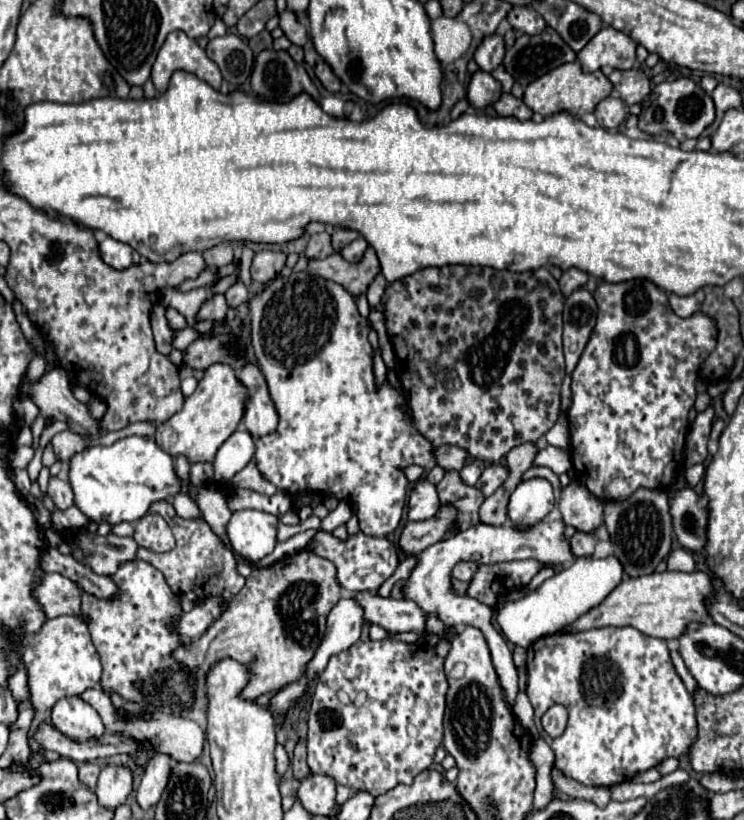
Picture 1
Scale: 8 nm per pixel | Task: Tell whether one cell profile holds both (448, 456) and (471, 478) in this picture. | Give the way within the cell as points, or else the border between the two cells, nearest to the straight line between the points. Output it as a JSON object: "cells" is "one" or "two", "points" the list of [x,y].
{"cells":"two","points":[[459,472],[461,472],[461,469],[464,466],[468,466],[469,463],[475,461]]}

